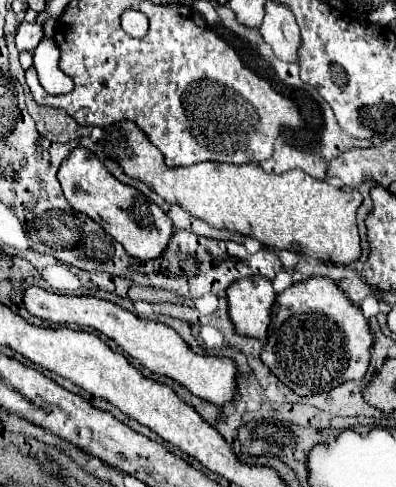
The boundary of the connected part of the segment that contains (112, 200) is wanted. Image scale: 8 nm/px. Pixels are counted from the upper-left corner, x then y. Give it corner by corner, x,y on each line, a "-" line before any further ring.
76,148
76,152
68,156
64,166
60,166
58,180
68,204
76,212
82,212
98,222
116,242
124,246
130,256
140,260
154,260
166,252
168,242
174,234
172,220
142,192
116,180
90,150

